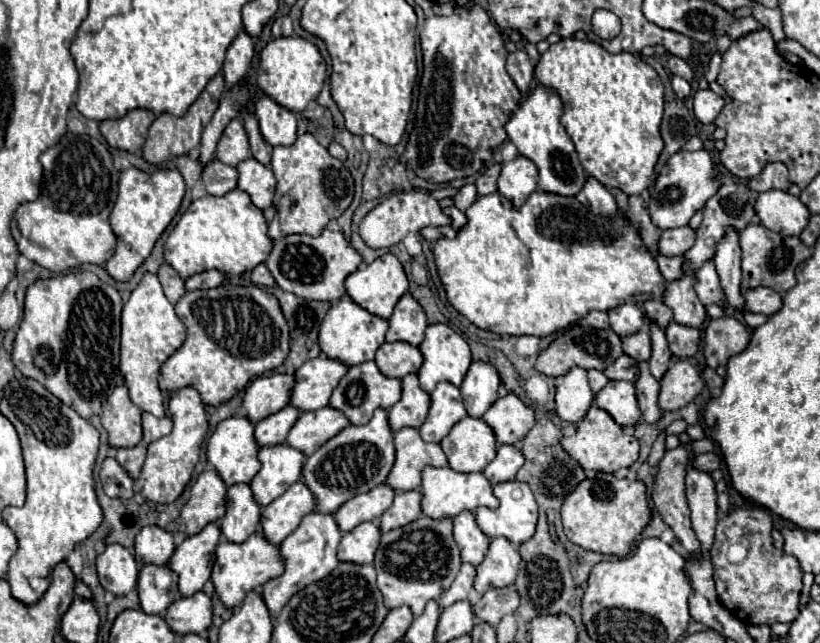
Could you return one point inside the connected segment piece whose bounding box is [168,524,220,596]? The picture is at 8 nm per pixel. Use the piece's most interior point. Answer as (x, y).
(192, 561)

